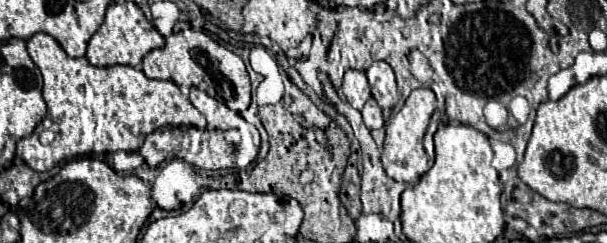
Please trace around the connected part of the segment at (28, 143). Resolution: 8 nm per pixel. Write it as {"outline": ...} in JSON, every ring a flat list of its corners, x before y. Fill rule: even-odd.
{"outline":[[38,32,28,40,28,54,44,76,42,94,48,104,48,114,34,128,30,136,18,142,18,156,36,172,52,170,62,160,79,157,101,158,116,150,136,152,142,146,144,138,162,126,206,126,206,118,202,118,202,114,194,110,188,96,172,80,150,80,144,76,144,72,132,66,120,66,120,64,96,68,86,58,70,58,62,50,62,46,44,32]]}

